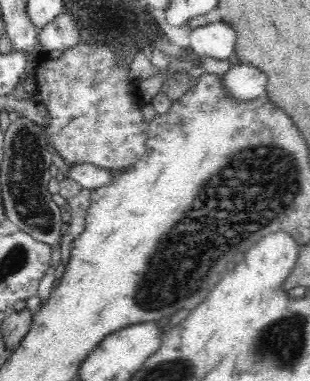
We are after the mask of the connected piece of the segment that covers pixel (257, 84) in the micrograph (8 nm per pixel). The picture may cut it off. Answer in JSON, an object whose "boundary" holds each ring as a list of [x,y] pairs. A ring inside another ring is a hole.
{"boundary":[[[250,64],[233,65],[221,76],[225,98],[246,102],[266,94],[268,77]]]}

